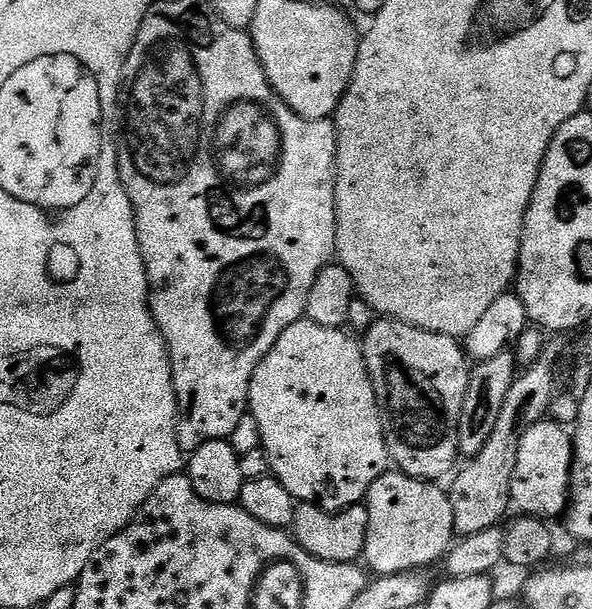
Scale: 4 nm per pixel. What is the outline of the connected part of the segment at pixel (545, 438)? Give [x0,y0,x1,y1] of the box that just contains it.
[511,419,575,519]

